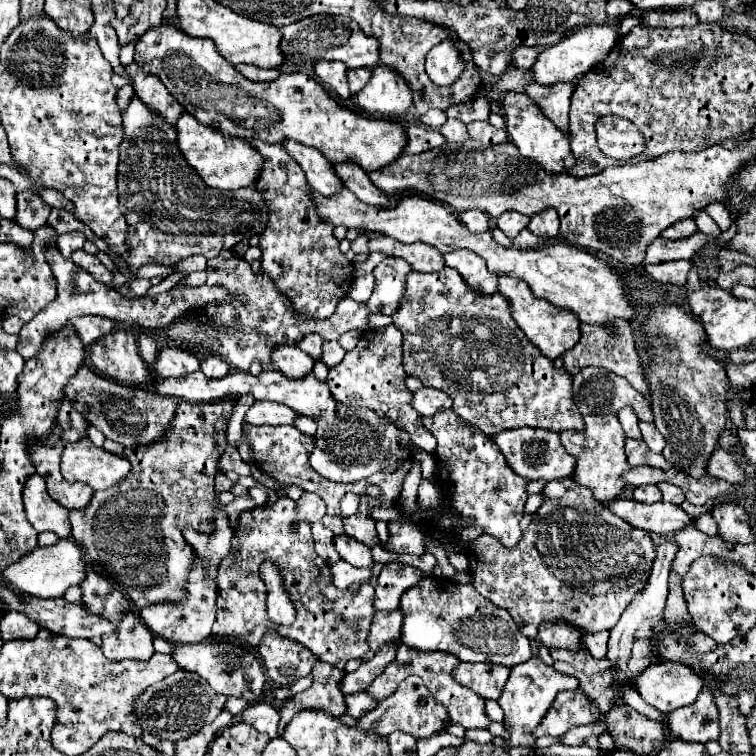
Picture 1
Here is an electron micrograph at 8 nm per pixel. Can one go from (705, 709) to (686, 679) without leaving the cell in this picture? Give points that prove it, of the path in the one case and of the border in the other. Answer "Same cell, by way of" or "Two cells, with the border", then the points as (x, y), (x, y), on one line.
Two cells, with the border (668, 715), (680, 711), (683, 707), (694, 704), (698, 696), (703, 692), (706, 682)

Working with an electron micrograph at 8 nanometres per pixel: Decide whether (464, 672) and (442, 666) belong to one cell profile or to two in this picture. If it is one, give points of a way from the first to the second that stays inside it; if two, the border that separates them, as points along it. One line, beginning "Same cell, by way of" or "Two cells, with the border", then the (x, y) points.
Two cells, with the border (459, 662), (452, 670), (454, 680), (458, 684), (469, 688), (478, 696), (485, 698), (485, 700)

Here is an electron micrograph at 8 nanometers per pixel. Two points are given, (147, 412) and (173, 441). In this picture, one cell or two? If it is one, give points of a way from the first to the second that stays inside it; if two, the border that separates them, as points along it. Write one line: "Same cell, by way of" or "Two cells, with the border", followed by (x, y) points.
Two cells, with the border (107, 439), (120, 443), (125, 447), (151, 446), (154, 442), (160, 441), (164, 434), (171, 429), (179, 401)

